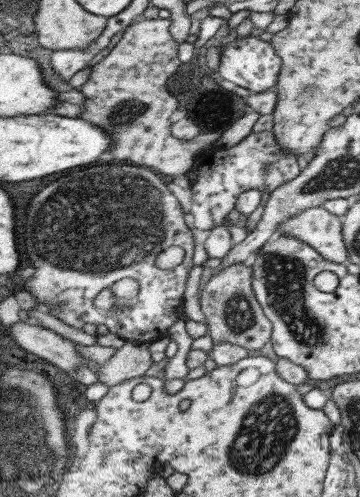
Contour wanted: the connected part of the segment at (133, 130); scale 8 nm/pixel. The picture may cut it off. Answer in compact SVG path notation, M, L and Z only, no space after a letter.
M138 16L121 31L120 40L104 58L91 67L89 76L81 85L79 91L86 97L86 101L80 105L85 108L76 118L100 126L111 137L111 148L106 152L110 153L115 161L121 160L134 166L152 169L158 174L175 176L186 173L193 163L194 156L214 145L221 133L198 135L193 142L175 138L170 133L171 123L168 119L176 109L176 99L168 95L166 79L180 65L176 58L178 43L172 39L168 31L170 22L168 18L147 19Z

